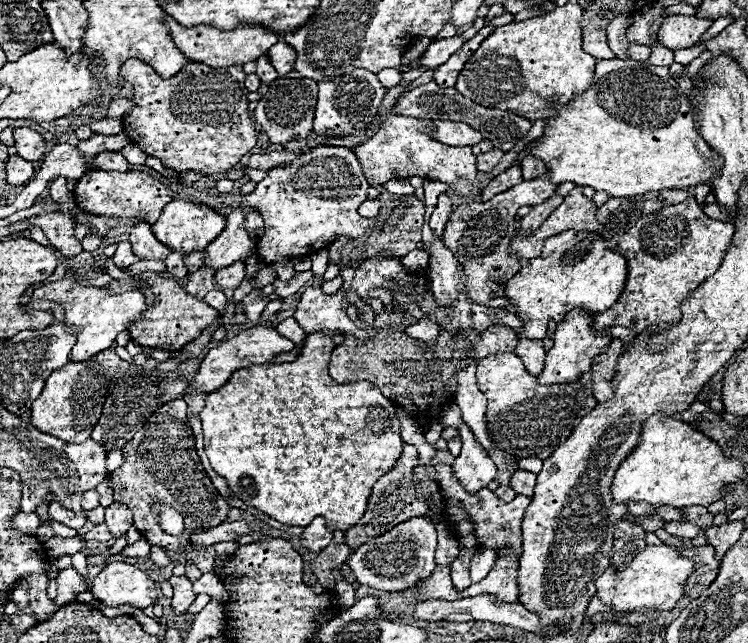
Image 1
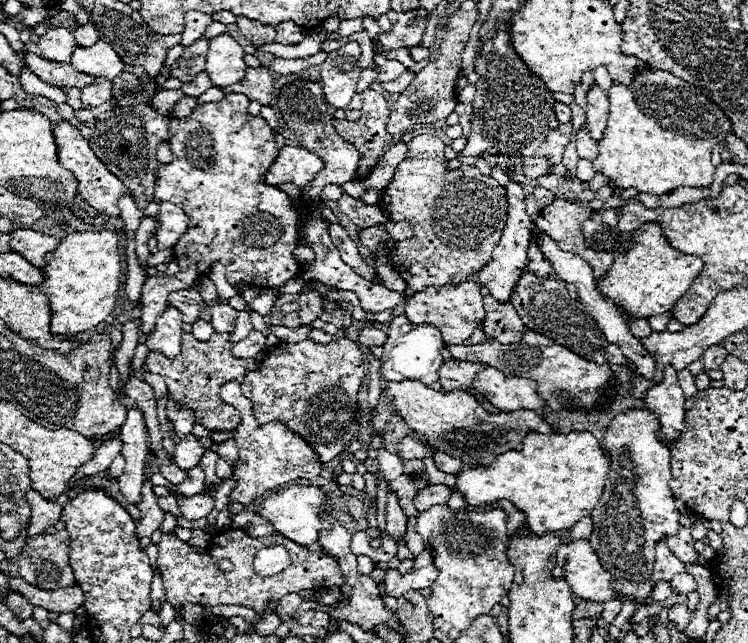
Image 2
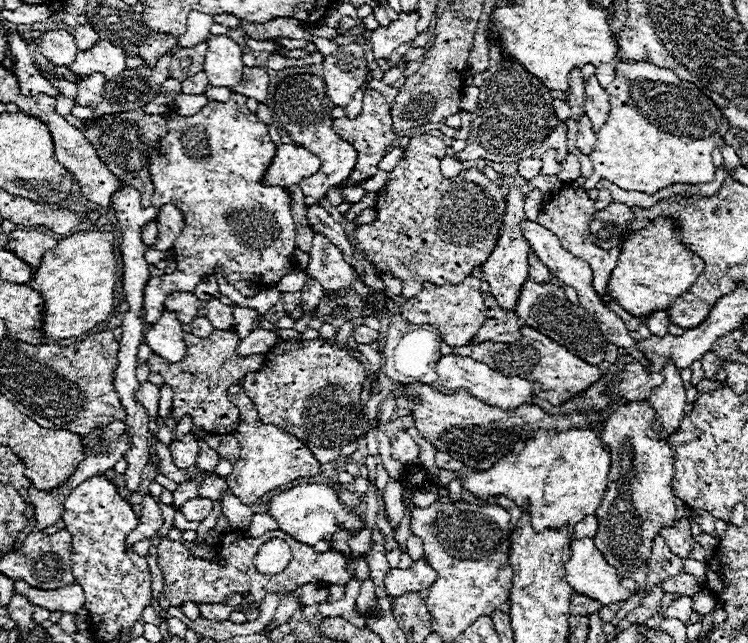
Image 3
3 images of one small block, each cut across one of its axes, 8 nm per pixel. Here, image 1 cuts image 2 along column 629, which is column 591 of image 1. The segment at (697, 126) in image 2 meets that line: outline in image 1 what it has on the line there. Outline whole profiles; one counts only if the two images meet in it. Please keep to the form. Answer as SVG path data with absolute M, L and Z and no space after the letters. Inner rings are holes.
M620 58L598 60L594 84L570 104L556 108L558 114L548 118L538 146L530 152L544 160L554 184L574 182L576 186L604 190L614 198L632 198L646 192L660 192L664 188L690 190L698 184L708 184L722 168L722 158L696 132L688 96L682 94L668 70L662 66Z

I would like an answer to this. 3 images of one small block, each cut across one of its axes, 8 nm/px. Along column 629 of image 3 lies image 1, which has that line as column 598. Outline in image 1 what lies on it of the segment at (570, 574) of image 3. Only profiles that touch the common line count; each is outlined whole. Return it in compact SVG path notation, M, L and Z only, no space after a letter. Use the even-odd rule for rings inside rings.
M646 546L642 548L632 562L624 564L624 570L608 566L602 576L596 580L596 596L616 612L634 610L634 608L656 608L670 610L684 596L686 578L692 574L694 562L678 552L672 546Z

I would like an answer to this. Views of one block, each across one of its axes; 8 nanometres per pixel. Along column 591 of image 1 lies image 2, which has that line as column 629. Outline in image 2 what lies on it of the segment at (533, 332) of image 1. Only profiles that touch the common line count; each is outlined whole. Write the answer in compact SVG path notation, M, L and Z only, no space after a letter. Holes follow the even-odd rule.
M654 222L654 224L644 224L634 232L626 232L620 236L618 246L614 248L614 262L610 266L610 270L606 272L606 278L602 278L602 282L598 282L598 290L600 294L616 300L620 306L624 306L624 310L634 316L634 318L650 318L650 316L658 316L668 312L674 302L690 288L690 284L694 282L694 278L700 274L702 270L702 260L694 254L682 254L678 250L674 250L666 238L662 236L662 228Z

